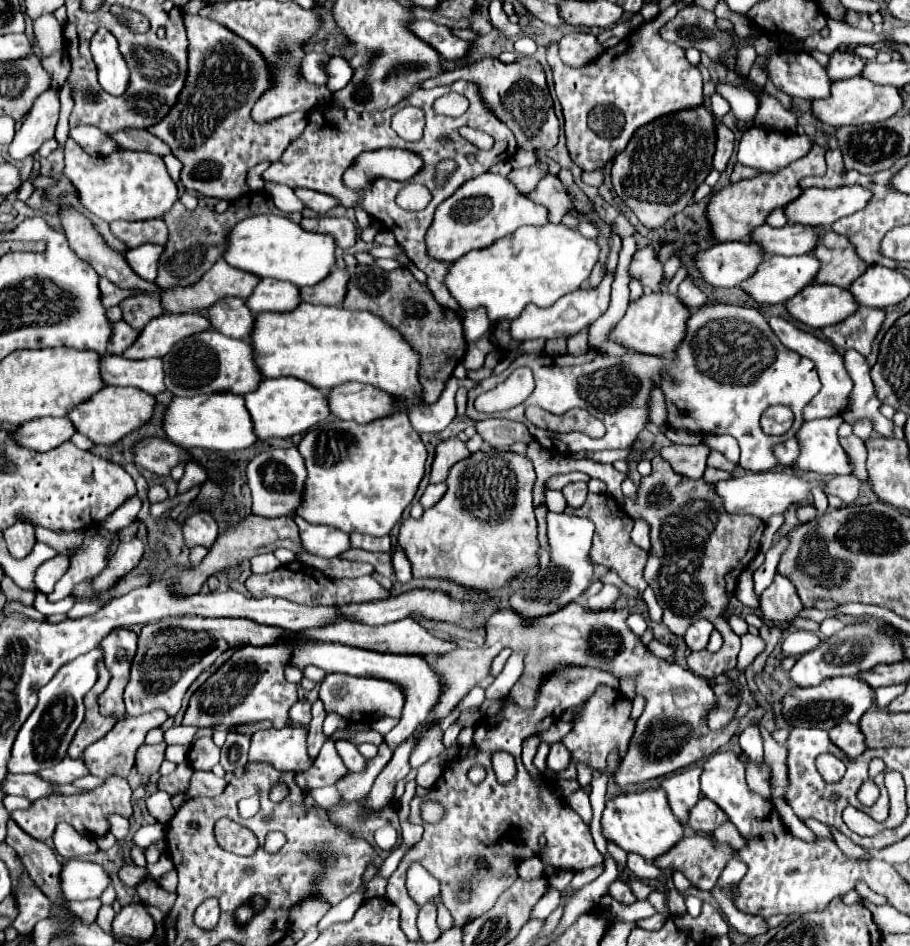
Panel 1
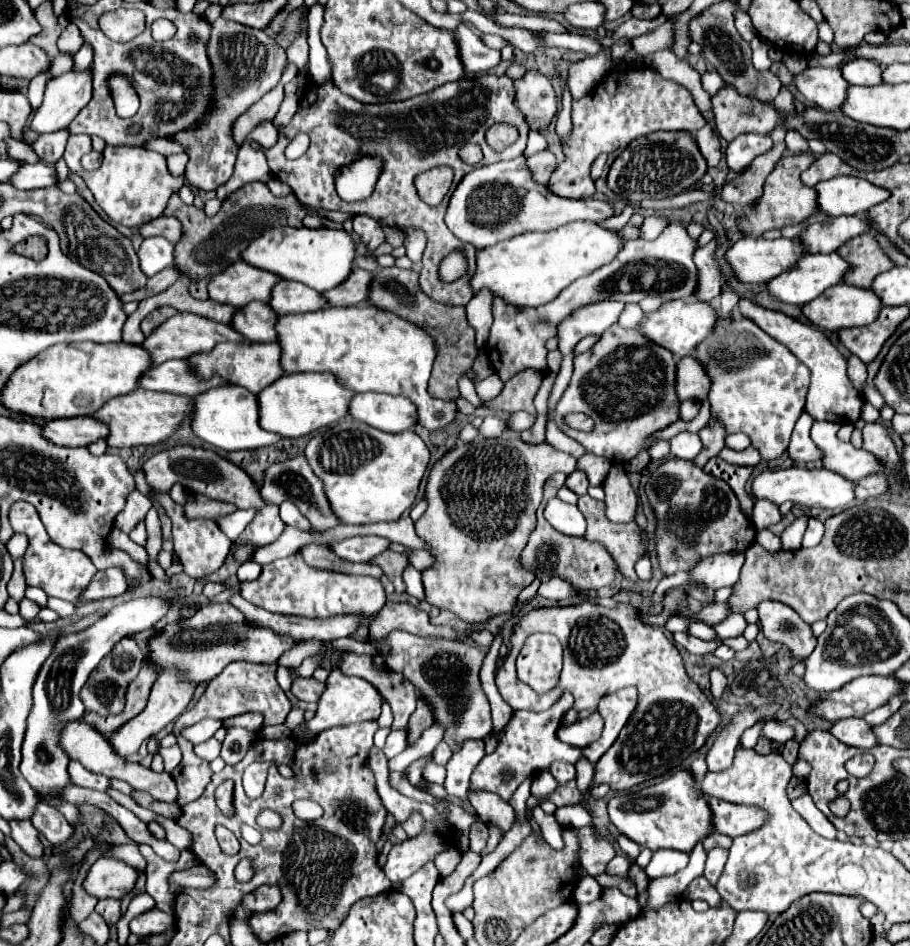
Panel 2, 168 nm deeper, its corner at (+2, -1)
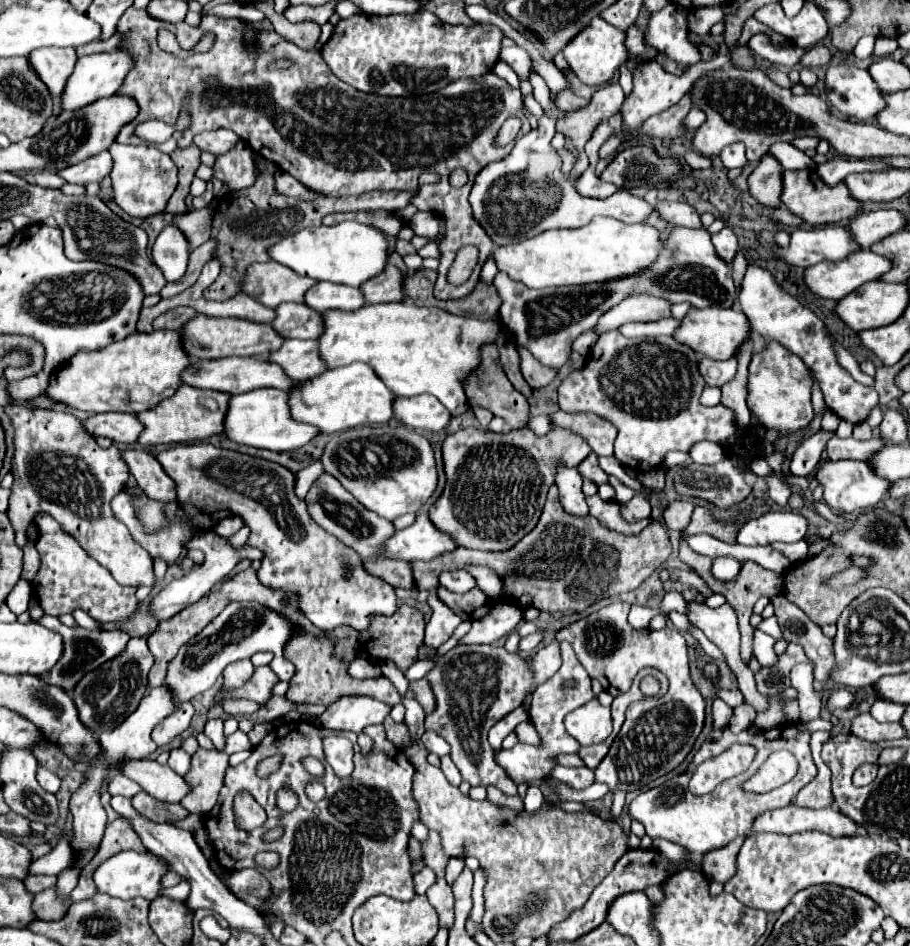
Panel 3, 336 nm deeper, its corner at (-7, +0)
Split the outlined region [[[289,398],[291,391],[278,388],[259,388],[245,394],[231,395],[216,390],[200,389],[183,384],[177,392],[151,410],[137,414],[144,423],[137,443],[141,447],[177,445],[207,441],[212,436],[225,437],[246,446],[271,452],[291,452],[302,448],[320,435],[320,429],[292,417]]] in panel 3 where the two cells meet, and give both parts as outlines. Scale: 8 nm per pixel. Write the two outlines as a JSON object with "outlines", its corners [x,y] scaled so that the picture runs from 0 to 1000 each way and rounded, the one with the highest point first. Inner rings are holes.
{"outlines":[[[[201,406],[195,414],[166,433],[151,438],[158,447],[157,458],[151,468],[155,473],[171,470],[195,470],[227,466],[233,461],[247,460],[246,446],[249,441],[254,416],[237,412],[220,411]]],[[[298,409],[254,418],[246,446],[247,462],[260,469],[298,478],[320,478],[336,471],[353,459],[352,453],[348,450],[324,444],[319,434],[318,421],[320,421],[320,413]]]]}

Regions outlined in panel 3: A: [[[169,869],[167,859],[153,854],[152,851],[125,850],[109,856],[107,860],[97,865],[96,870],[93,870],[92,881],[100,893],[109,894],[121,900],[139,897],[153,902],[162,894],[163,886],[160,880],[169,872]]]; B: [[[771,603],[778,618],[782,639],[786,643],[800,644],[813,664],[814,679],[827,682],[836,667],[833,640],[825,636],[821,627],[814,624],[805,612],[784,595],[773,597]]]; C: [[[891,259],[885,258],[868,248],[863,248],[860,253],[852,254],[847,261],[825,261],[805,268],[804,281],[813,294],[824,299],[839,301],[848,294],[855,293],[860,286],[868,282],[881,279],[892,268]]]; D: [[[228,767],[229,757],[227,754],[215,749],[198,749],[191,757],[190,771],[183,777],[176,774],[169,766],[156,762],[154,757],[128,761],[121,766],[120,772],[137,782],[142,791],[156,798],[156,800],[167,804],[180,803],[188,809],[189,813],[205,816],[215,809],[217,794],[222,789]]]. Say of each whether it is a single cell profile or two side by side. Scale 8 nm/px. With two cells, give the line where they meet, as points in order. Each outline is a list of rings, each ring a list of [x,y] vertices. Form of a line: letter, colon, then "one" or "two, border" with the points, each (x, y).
A: one
B: one
C: one
D: two, border (183, 776), (190, 789), (180, 802)

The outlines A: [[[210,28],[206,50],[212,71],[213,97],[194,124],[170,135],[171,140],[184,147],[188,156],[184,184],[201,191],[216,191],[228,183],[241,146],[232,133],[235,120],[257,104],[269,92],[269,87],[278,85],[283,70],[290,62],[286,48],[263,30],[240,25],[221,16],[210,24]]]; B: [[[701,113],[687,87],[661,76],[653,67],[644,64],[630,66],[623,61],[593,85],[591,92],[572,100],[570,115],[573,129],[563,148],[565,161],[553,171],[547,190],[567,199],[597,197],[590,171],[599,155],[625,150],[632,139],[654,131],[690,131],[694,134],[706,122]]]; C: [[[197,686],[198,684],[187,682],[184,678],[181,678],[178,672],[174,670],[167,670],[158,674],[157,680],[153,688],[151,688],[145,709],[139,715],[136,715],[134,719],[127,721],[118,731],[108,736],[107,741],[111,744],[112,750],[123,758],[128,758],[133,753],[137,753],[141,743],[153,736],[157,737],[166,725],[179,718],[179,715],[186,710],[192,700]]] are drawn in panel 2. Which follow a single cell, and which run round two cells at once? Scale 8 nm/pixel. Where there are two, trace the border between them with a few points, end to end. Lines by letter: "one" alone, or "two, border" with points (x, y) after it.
A: one
B: one
C: one

